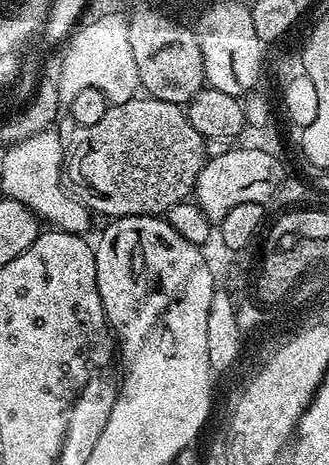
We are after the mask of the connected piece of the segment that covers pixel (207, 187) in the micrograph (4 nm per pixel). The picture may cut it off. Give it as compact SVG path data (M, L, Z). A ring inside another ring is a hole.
M248 147L236 148L227 149L216 157L215 154L208 156L201 167L201 175L197 175L193 200L212 223L225 219L233 207L246 201L270 202L285 178L280 158Z

